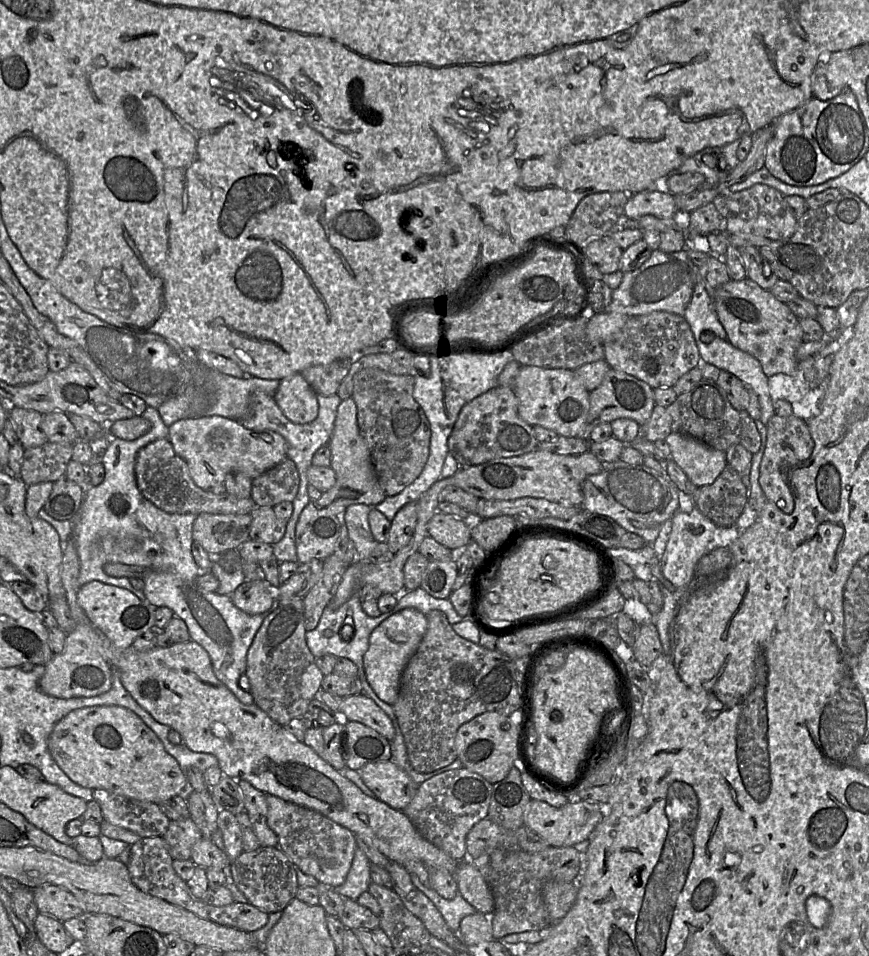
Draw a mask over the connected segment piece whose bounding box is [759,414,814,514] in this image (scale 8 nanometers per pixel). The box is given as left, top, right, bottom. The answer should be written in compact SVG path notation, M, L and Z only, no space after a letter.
M794 414L781 417L773 415L767 425L767 444L760 464L759 484L768 501L784 513L790 514L794 509L794 499L786 480L783 479L781 471L784 465L795 466L807 461L814 450L814 441L811 437L808 424L805 420Z

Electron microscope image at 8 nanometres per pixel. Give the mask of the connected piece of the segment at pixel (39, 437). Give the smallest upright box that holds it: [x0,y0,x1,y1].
[8,406,48,448]

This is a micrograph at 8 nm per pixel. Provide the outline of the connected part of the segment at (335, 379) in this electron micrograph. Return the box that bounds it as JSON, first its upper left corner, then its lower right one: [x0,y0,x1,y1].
[300,358,354,396]

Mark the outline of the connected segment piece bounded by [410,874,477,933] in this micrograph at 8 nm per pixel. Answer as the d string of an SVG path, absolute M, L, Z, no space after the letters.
M410 874L410 877L415 887L423 892L436 906L453 932L458 933L460 922L464 917L477 912L461 894L458 893L454 899L448 900L439 895L434 889L424 886L417 875Z

